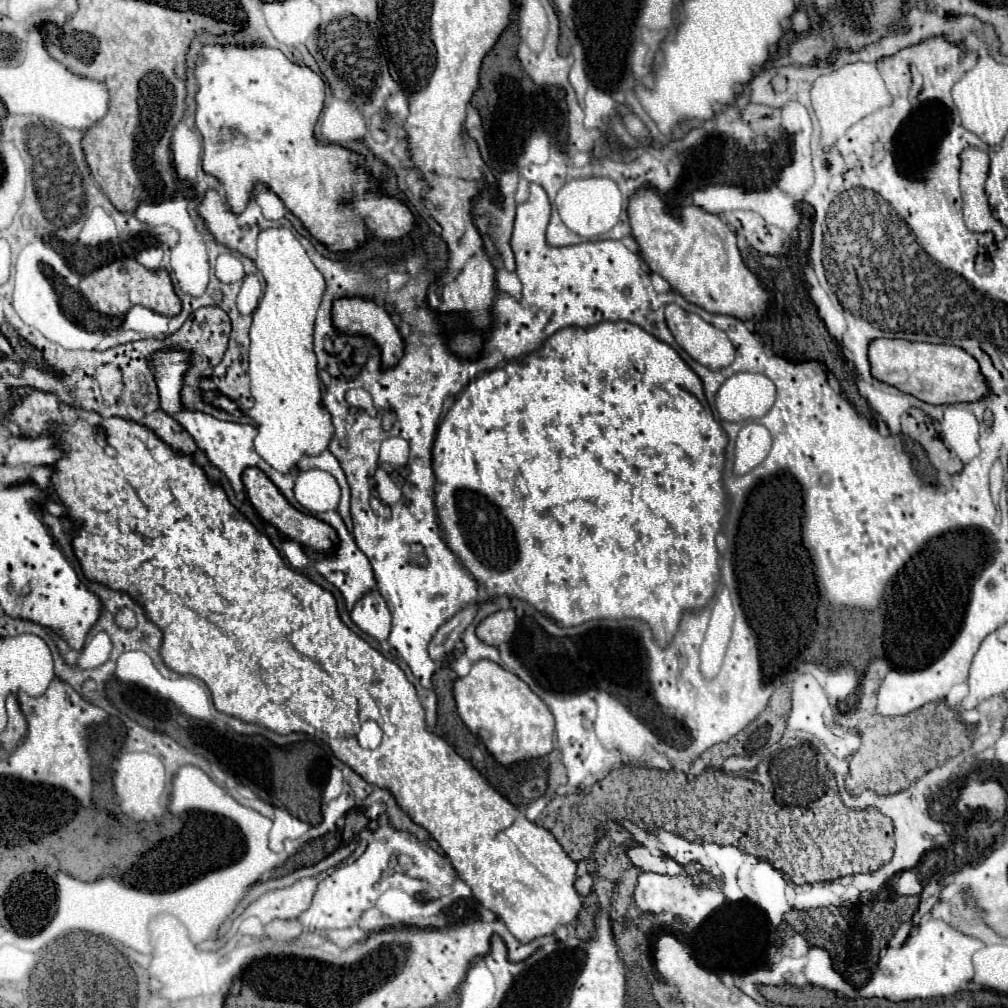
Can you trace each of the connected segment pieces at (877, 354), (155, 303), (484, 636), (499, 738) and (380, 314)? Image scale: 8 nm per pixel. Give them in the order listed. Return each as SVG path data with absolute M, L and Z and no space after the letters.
M874 340L870 344L872 376L896 386L898 390L912 394L928 404L956 404L976 402L988 394L986 382L976 366L976 360L954 346L926 346L924 342L908 340Z
M134 258L116 260L100 270L94 270L92 274L84 276L80 280L80 292L90 302L90 306L94 310L108 314L108 316L122 316L136 304L150 308L150 310L164 314L164 316L176 316L182 310L182 302L174 292L170 274L166 270L152 272L152 270L140 266Z
M508 608L484 618L476 628L476 636L482 642L488 642L490 646L500 646L502 642L508 642L512 638L514 630L516 630L516 614L512 608Z
M478 660L466 678L456 680L454 700L462 722L480 736L496 762L512 766L552 752L554 716L548 706L512 672L490 660Z
M350 298L348 302L336 302L332 312L334 322L340 326L340 330L374 338L382 350L384 366L396 366L396 362L402 358L404 342L384 306L378 306L376 302L364 302L362 298Z

